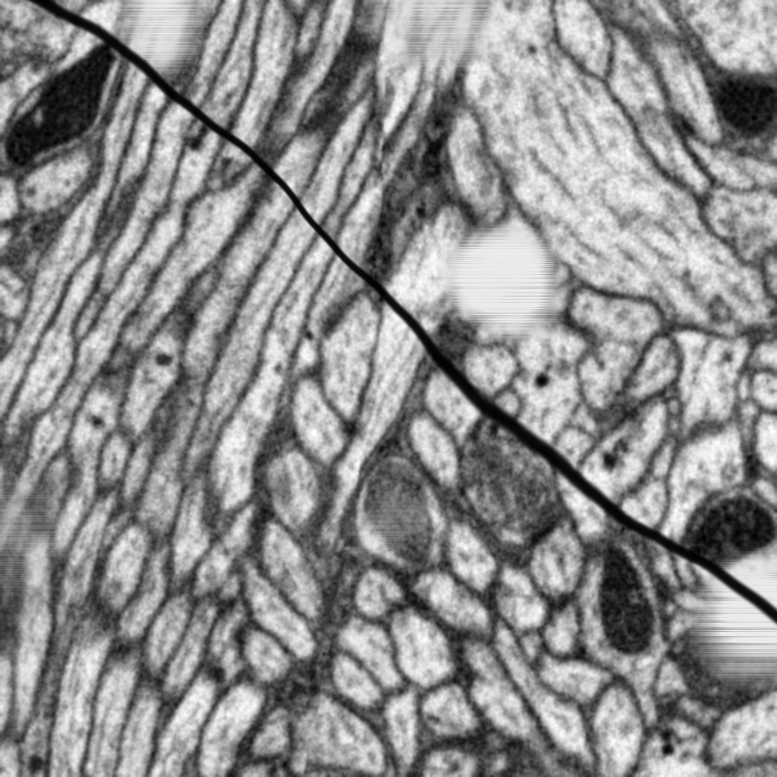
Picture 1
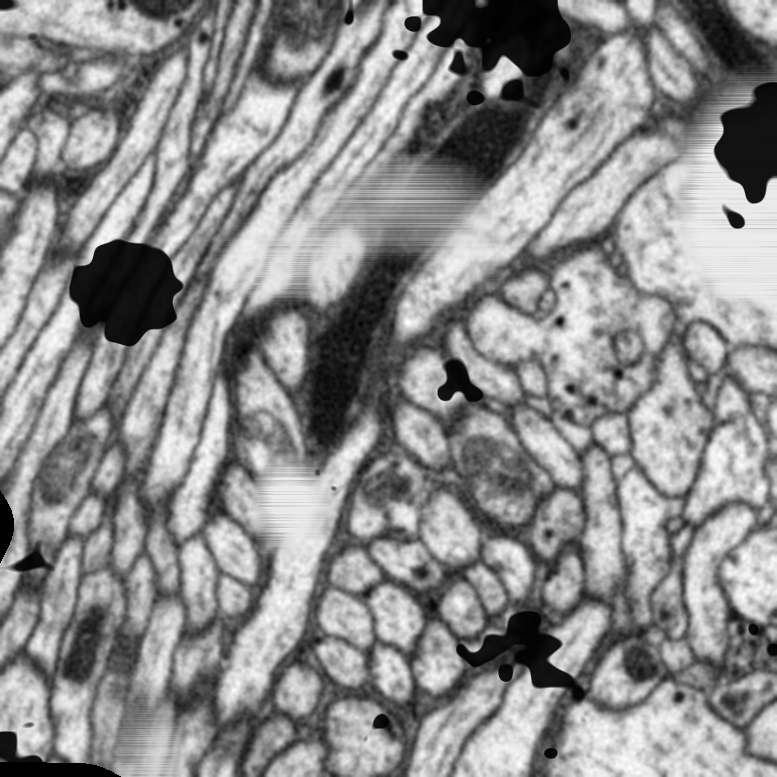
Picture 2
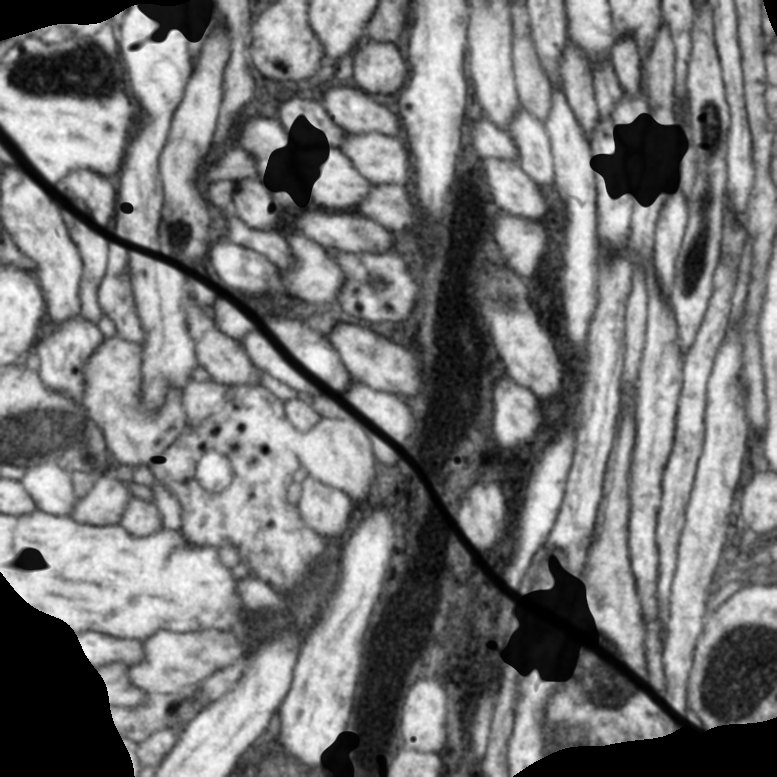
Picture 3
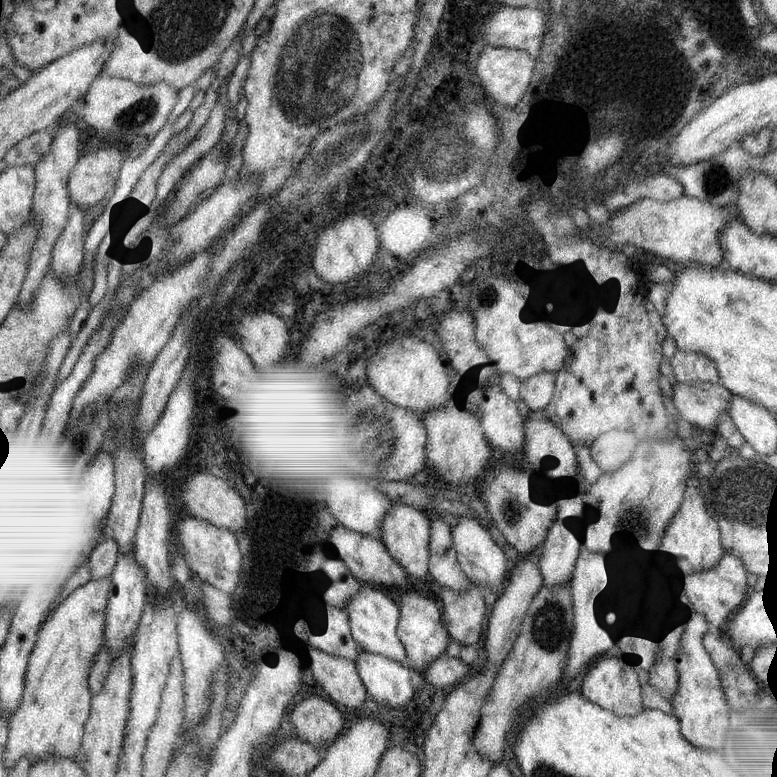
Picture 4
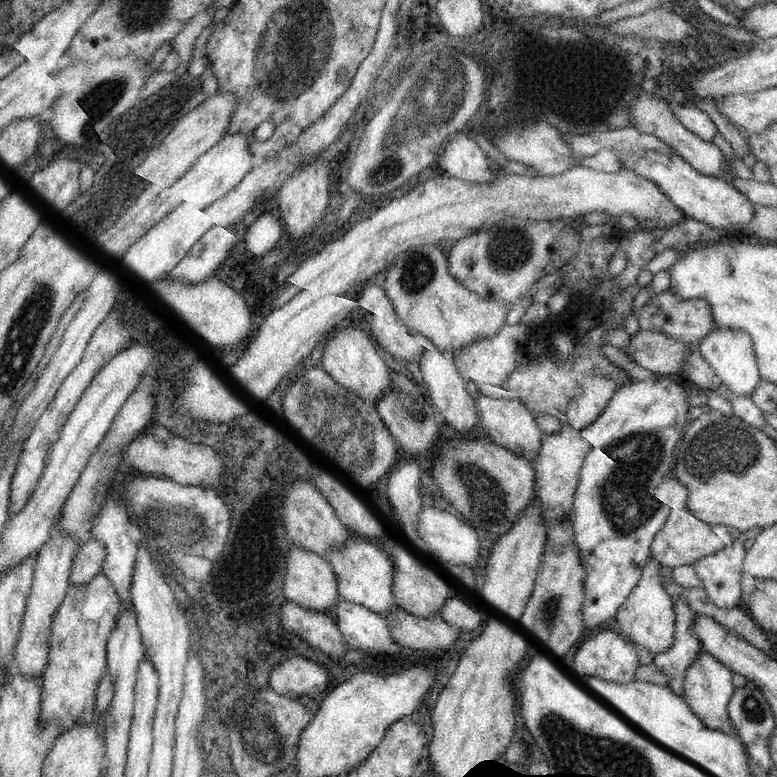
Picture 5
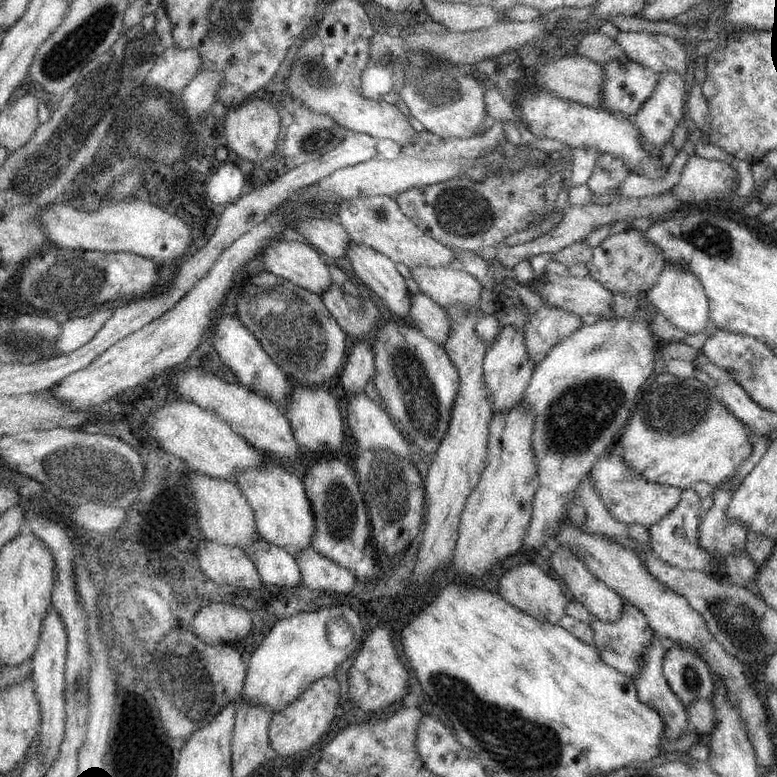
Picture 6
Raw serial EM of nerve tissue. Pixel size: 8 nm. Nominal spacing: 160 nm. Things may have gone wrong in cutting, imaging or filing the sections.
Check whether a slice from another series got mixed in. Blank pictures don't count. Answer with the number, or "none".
none

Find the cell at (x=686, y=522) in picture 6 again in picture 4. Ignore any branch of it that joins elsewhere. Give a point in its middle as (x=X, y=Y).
(x=716, y=593)

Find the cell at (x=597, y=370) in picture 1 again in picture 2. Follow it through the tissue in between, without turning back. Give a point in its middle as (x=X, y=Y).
(x=669, y=426)

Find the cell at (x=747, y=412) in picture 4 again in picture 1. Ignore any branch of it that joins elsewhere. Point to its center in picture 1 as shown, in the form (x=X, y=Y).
(x=774, y=443)

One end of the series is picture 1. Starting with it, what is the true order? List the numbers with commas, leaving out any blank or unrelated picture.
1, 2, 3, 4, 5, 6

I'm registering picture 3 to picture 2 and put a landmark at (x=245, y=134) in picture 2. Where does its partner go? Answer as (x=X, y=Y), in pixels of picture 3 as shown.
(x=608, y=561)

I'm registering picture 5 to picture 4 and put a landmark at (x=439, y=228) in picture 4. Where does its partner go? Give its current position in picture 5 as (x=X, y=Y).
(x=381, y=204)

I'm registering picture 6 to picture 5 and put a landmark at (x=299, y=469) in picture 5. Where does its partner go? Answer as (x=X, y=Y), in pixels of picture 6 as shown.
(x=230, y=418)

